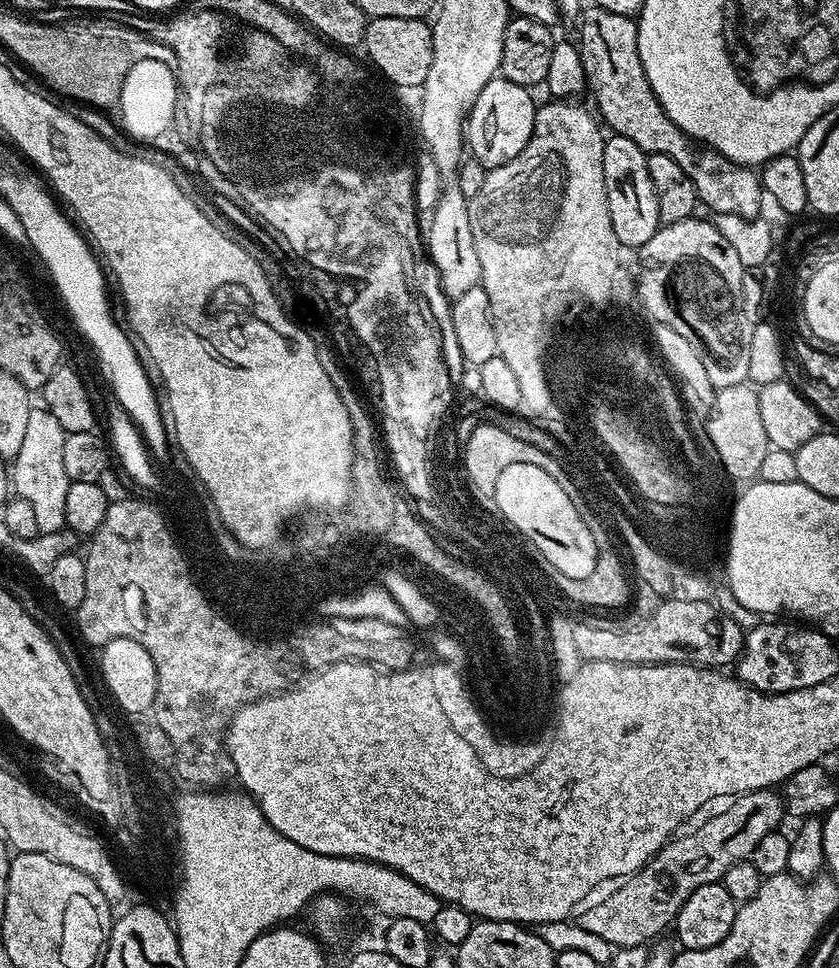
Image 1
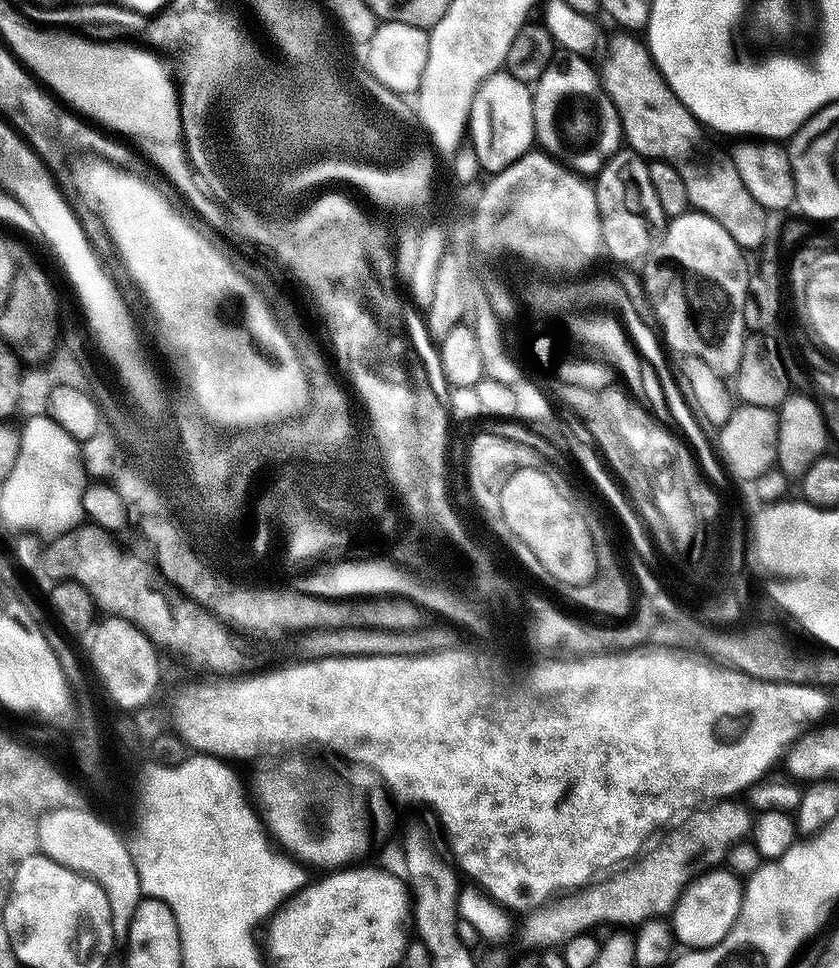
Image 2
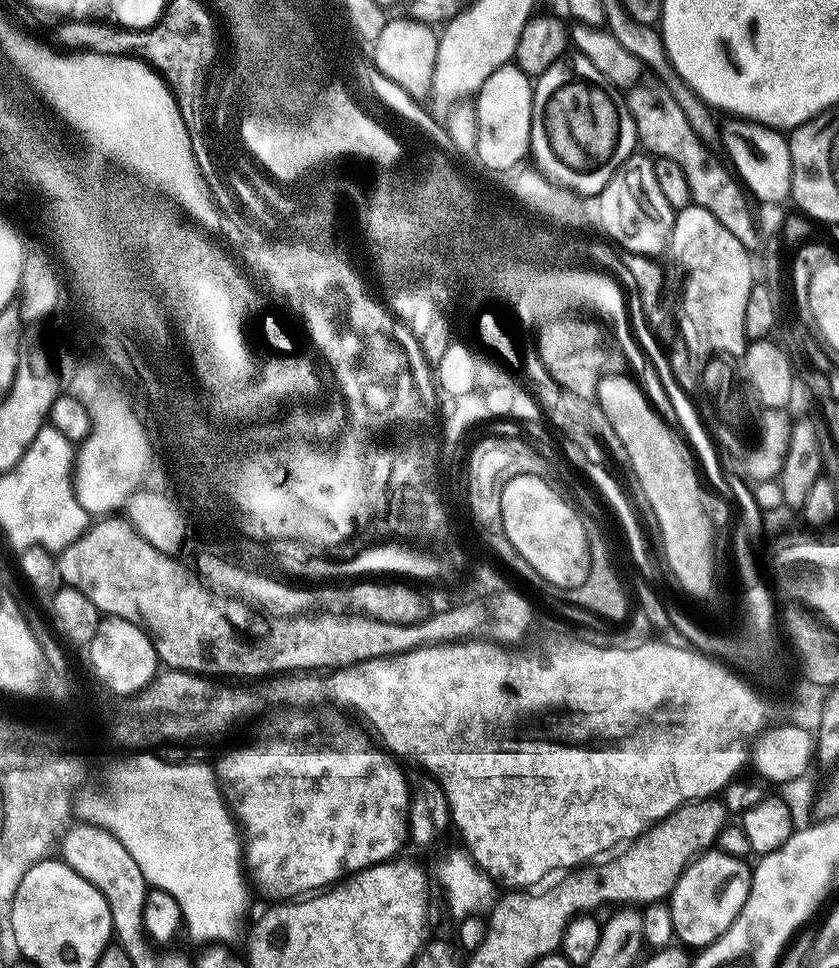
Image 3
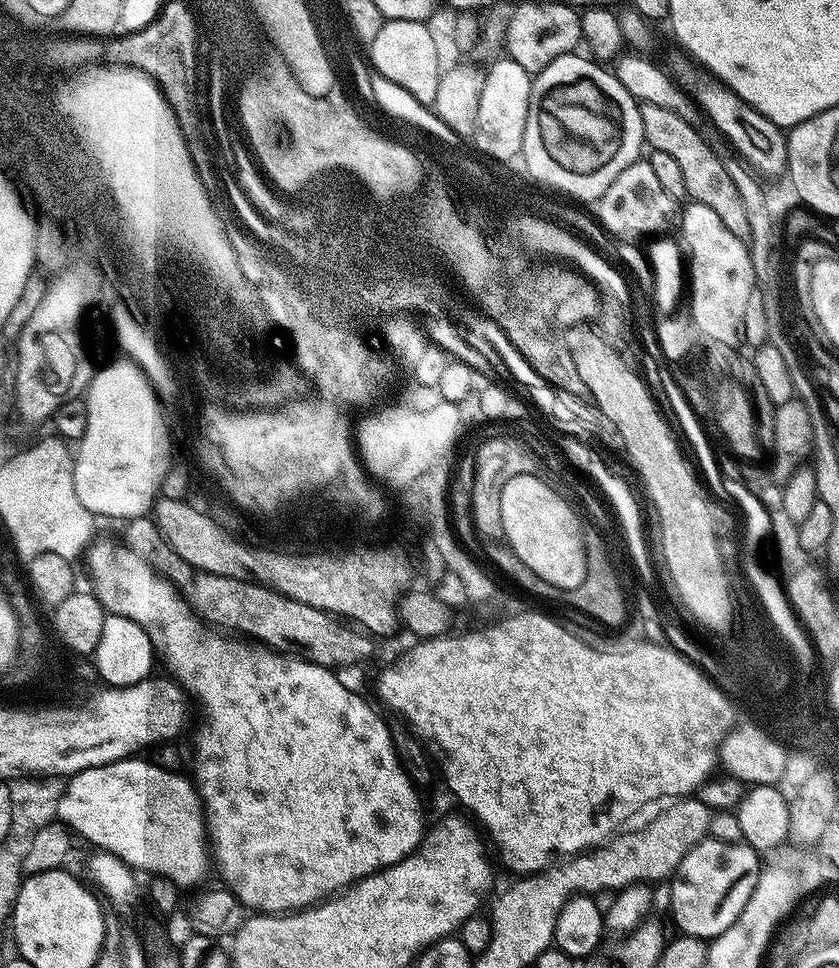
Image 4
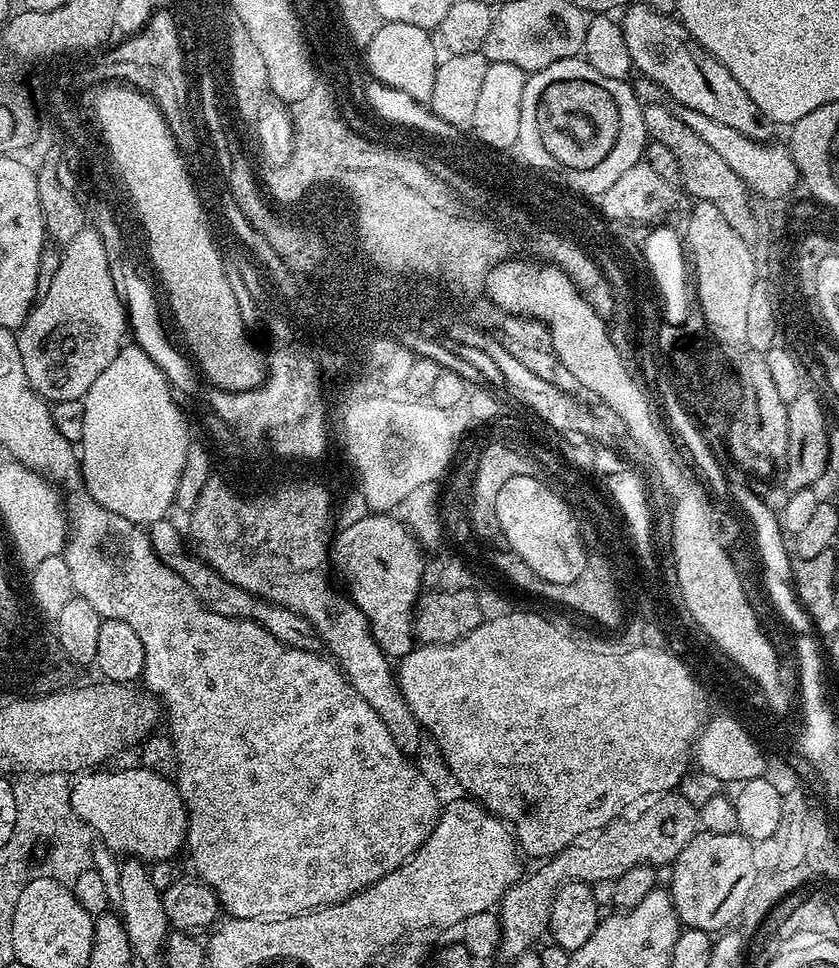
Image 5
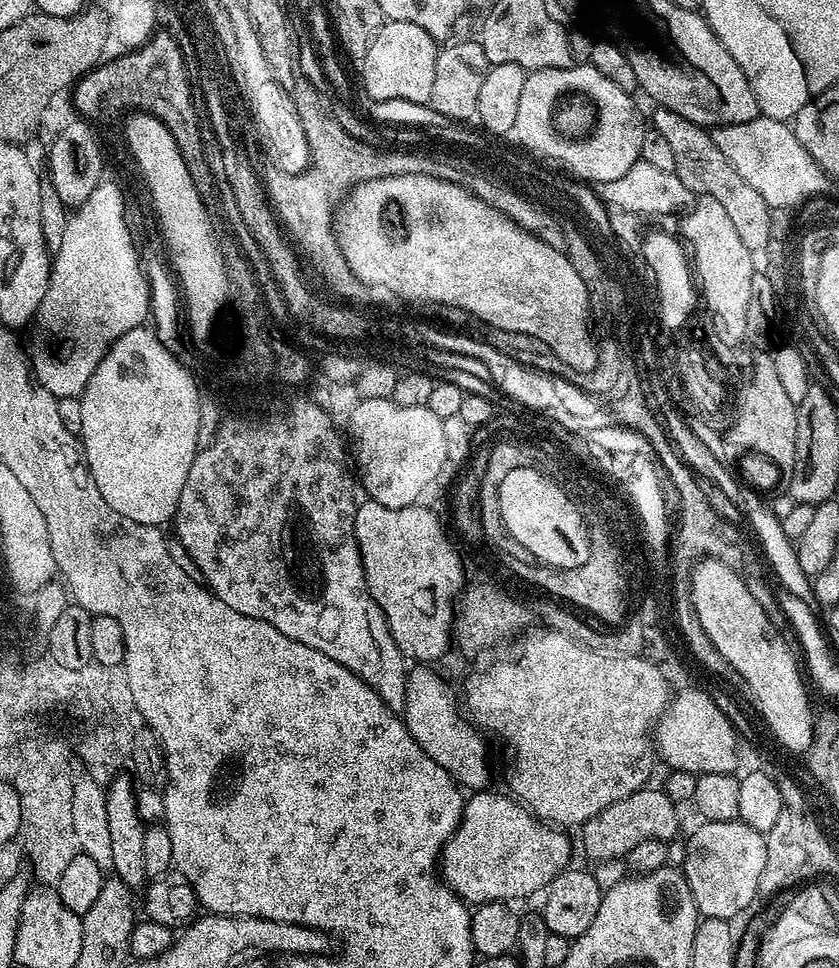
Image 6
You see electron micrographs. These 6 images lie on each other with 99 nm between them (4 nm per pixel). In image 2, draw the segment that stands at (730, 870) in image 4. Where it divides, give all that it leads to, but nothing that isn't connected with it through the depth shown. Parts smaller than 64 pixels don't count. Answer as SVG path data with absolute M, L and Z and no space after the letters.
M708 870L691 880L684 887L670 913L670 927L673 937L680 940L688 950L709 948L724 943L726 934L734 926L740 913L740 903L744 893L737 877L727 870Z

